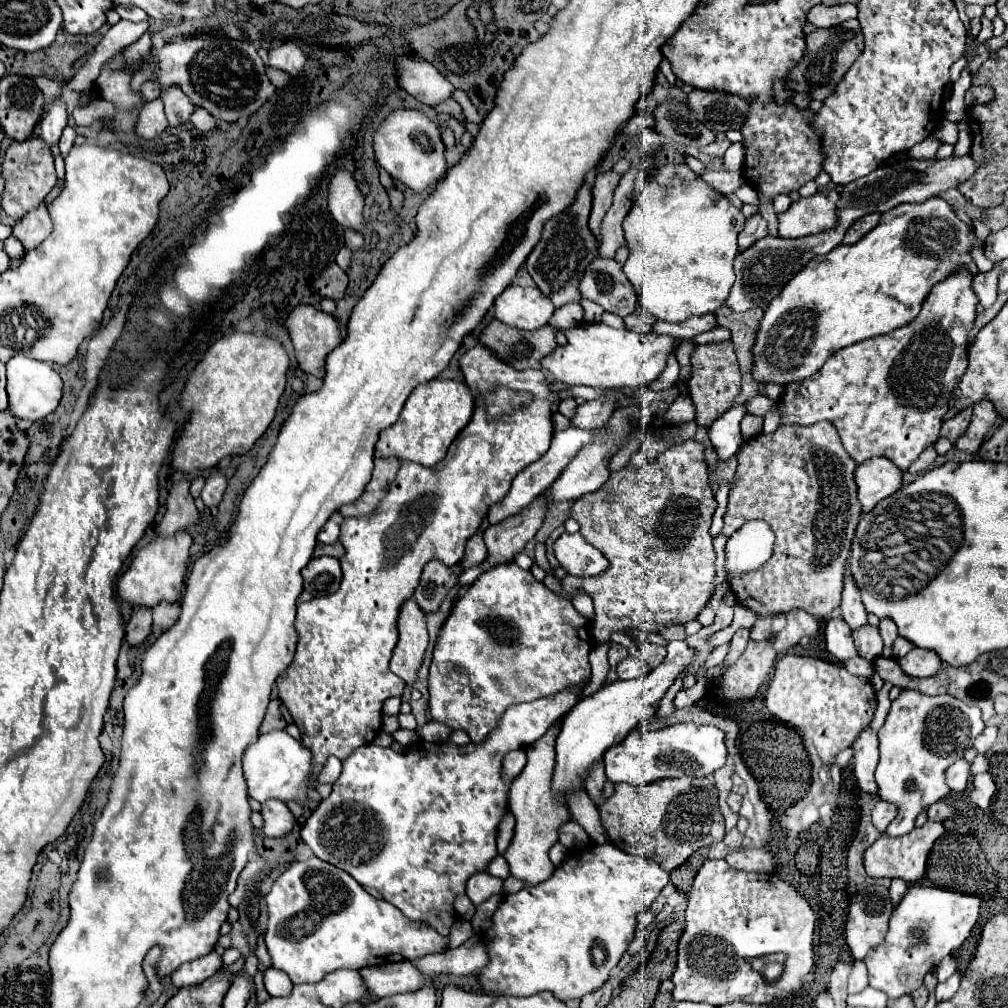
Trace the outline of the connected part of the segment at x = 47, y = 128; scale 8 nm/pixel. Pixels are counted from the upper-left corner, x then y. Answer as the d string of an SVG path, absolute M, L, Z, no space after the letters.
M58 99L56 105L52 107L52 111L44 117L44 121L42 121L42 125L40 125L40 129L42 129L40 139L42 139L48 147L52 147L52 145L58 143L64 127L66 127L66 107L64 107L62 99Z

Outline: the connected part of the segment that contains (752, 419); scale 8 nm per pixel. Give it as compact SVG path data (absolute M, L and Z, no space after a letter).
M745 415L740 427L744 437L752 438L762 432L763 419L760 416Z

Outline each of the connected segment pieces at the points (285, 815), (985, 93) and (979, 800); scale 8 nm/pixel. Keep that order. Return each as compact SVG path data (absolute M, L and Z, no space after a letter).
M268 799L268 803L262 803L260 815L264 821L262 831L268 837L282 837L288 831L292 831L292 827L294 827L294 817L292 817L290 809L278 799Z
M970 87L966 91L966 105L976 105L976 103L988 103L992 101L992 89L990 87Z
M978 773L972 779L972 791L970 791L970 801L978 805L980 809L988 809L992 795L996 793L996 783L990 773Z

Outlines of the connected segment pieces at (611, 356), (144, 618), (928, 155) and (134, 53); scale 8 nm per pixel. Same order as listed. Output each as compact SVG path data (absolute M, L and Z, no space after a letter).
M580 323L566 329L566 345L558 345L540 363L552 377L564 385L586 385L594 389L622 389L622 387L648 387L666 367L668 351L674 339L668 335L640 335L632 329L612 329L604 323Z
M144 607L134 609L132 617L130 617L128 625L126 625L124 641L130 647L138 647L148 637L150 627L152 627L152 609L144 609Z
M928 137L928 139L924 139L922 143L918 143L916 147L912 147L912 149L908 151L908 157L912 157L912 159L932 159L932 157L936 155L936 149L938 149L938 147L940 147L938 139Z
M146 32L136 43L126 47L122 53L131 60L138 60L149 55L152 48L150 34Z

